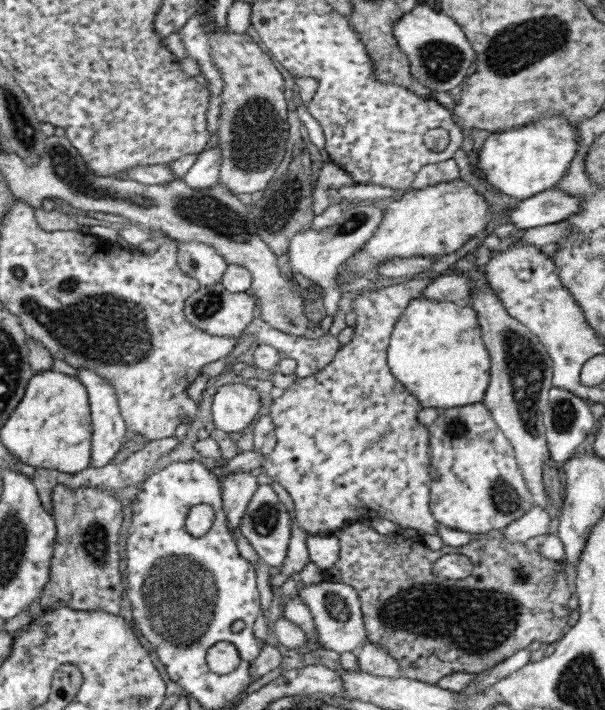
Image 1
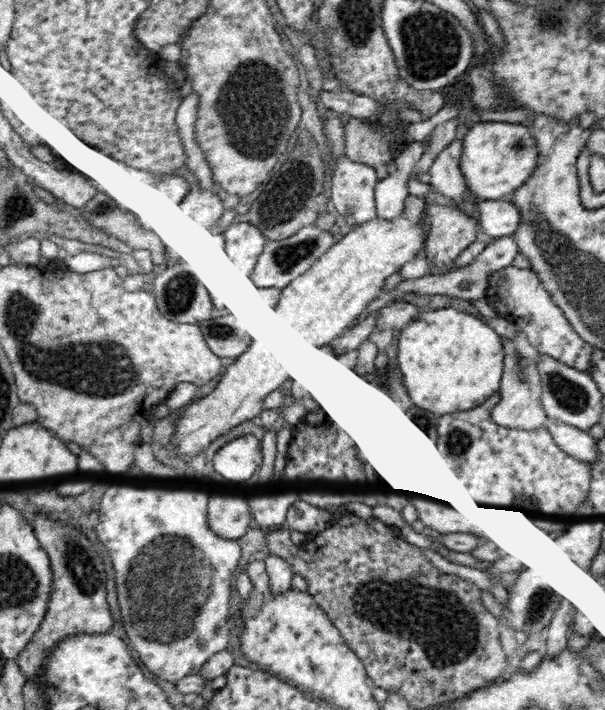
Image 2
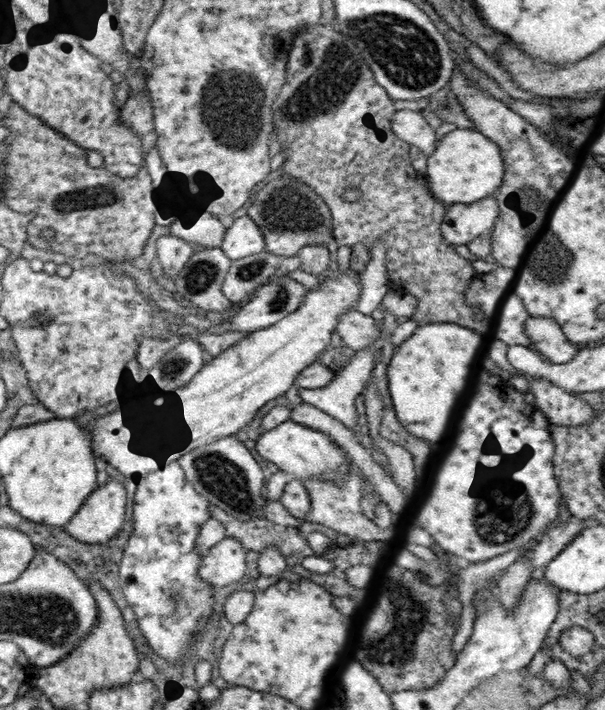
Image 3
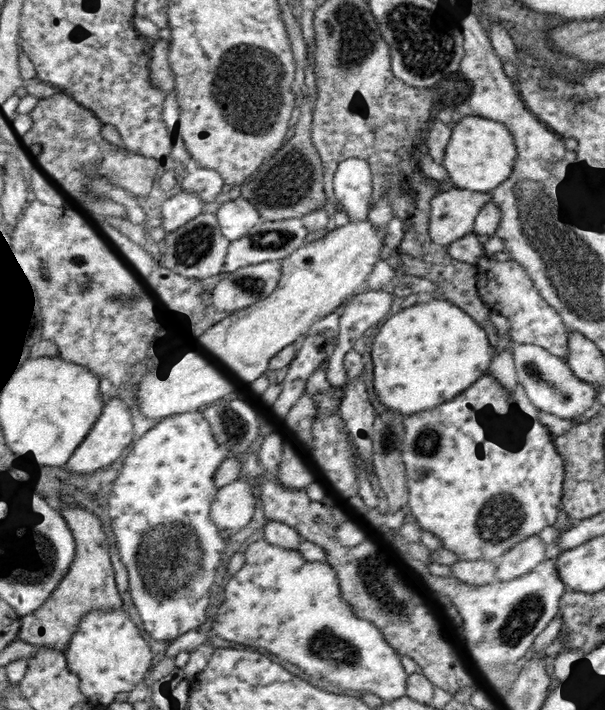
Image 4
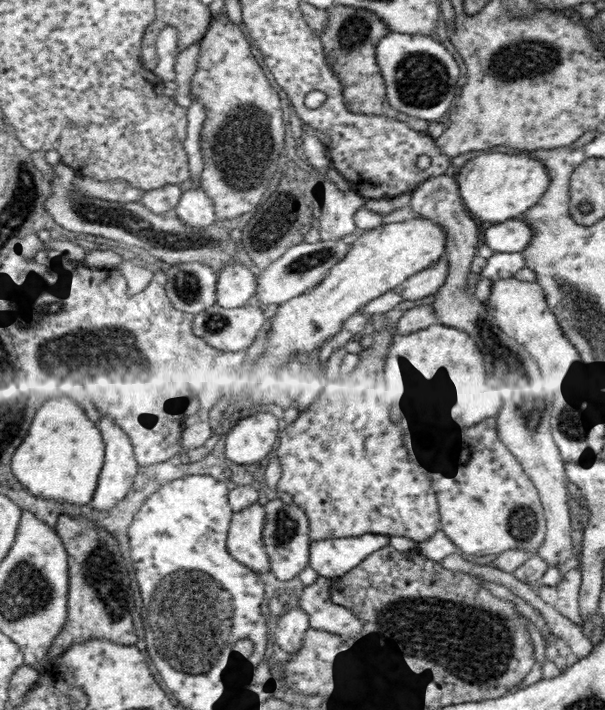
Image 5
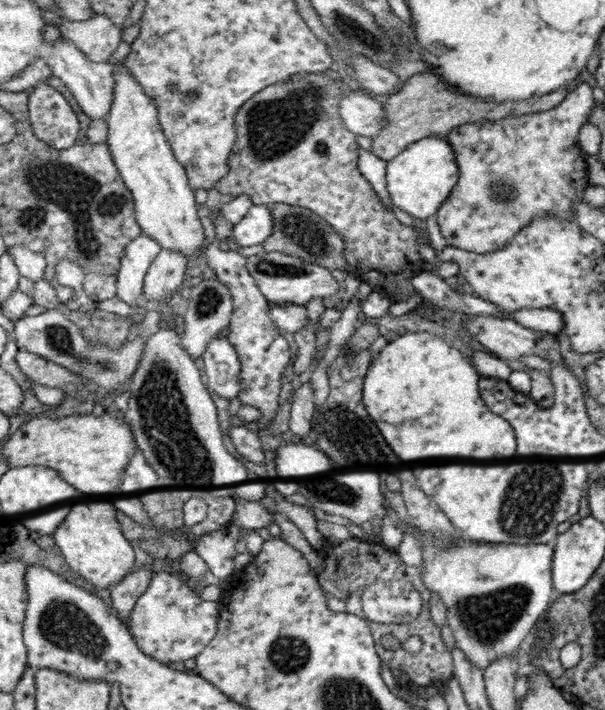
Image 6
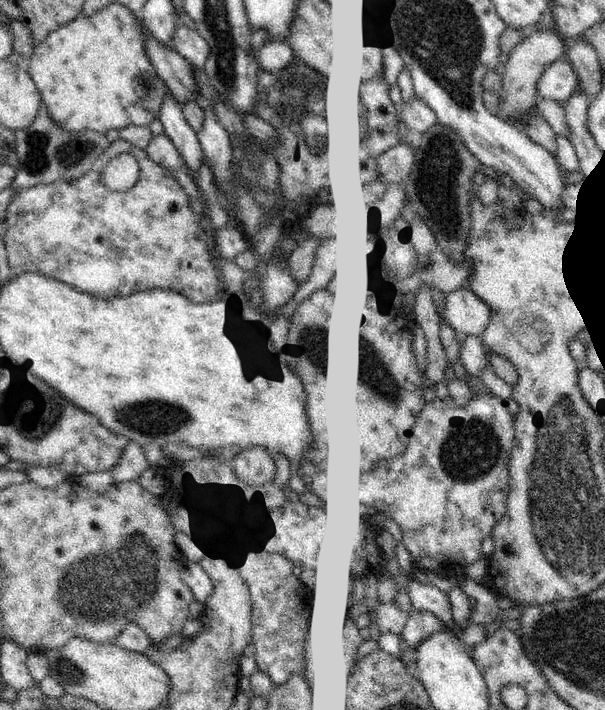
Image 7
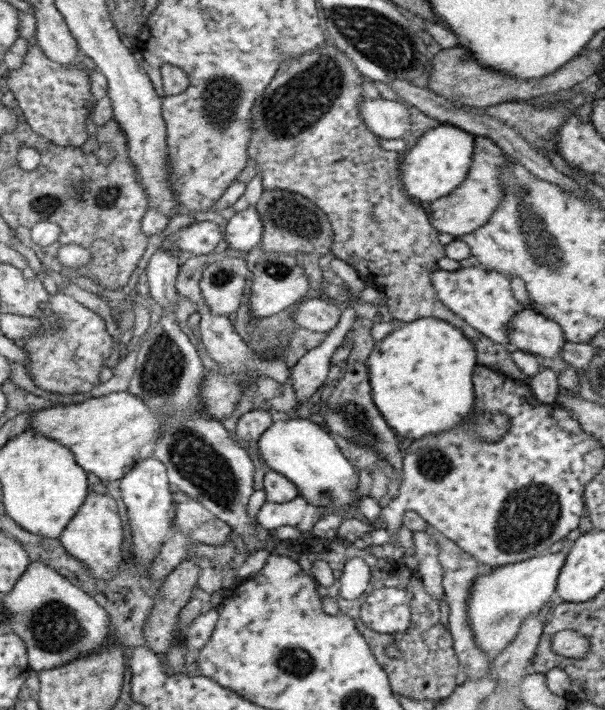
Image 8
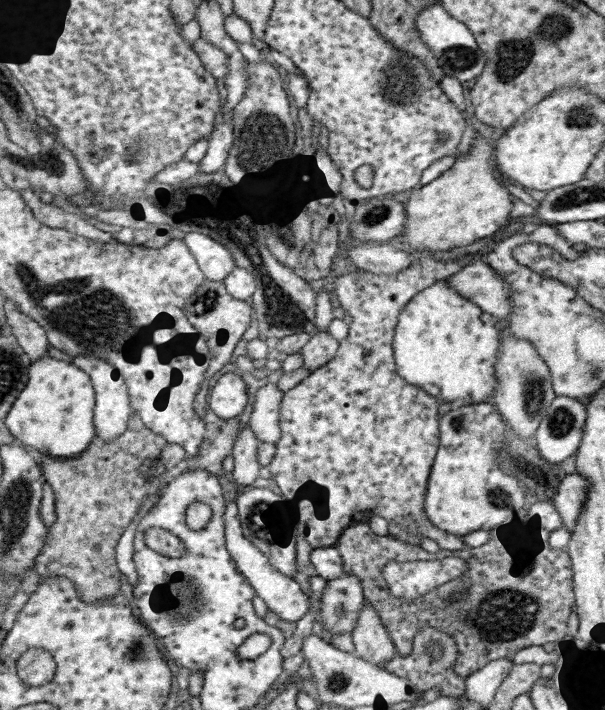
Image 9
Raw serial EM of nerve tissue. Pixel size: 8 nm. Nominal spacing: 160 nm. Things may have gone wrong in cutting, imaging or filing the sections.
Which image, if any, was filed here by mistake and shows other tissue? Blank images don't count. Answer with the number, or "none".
7

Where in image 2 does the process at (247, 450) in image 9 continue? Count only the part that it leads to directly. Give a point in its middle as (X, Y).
(230, 512)

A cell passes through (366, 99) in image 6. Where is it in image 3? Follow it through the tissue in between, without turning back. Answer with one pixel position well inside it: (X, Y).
(407, 125)

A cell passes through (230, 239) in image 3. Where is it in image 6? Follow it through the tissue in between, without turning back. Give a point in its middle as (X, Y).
(258, 224)

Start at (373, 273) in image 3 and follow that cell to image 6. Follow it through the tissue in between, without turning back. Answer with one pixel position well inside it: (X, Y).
(304, 412)

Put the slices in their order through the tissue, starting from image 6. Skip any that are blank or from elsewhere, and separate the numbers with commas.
6, 8, 3, 4, 2, 5, 1, 9

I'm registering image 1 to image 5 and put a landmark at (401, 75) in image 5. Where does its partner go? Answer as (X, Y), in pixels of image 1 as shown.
(405, 55)

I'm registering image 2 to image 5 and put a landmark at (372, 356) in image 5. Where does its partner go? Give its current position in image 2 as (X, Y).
(386, 335)

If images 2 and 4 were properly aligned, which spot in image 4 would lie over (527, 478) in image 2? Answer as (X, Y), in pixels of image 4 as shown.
(502, 474)

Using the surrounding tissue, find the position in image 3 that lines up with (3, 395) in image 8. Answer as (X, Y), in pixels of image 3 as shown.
(11, 399)

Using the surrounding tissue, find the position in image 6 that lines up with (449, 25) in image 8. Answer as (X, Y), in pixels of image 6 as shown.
(450, 31)

